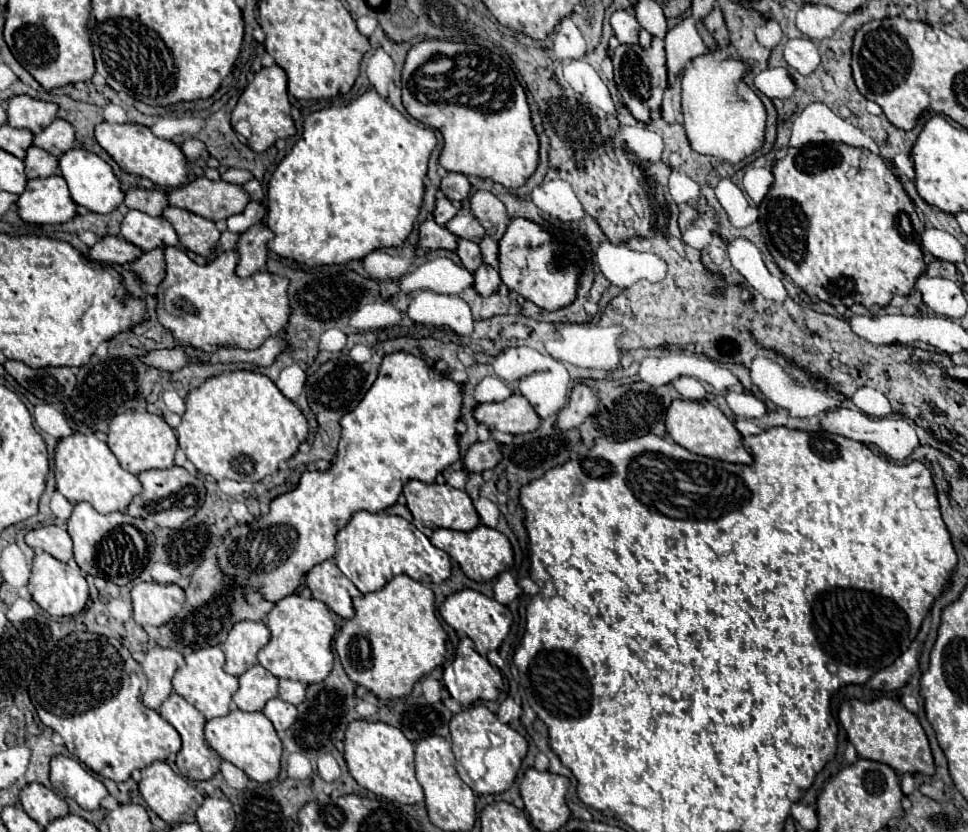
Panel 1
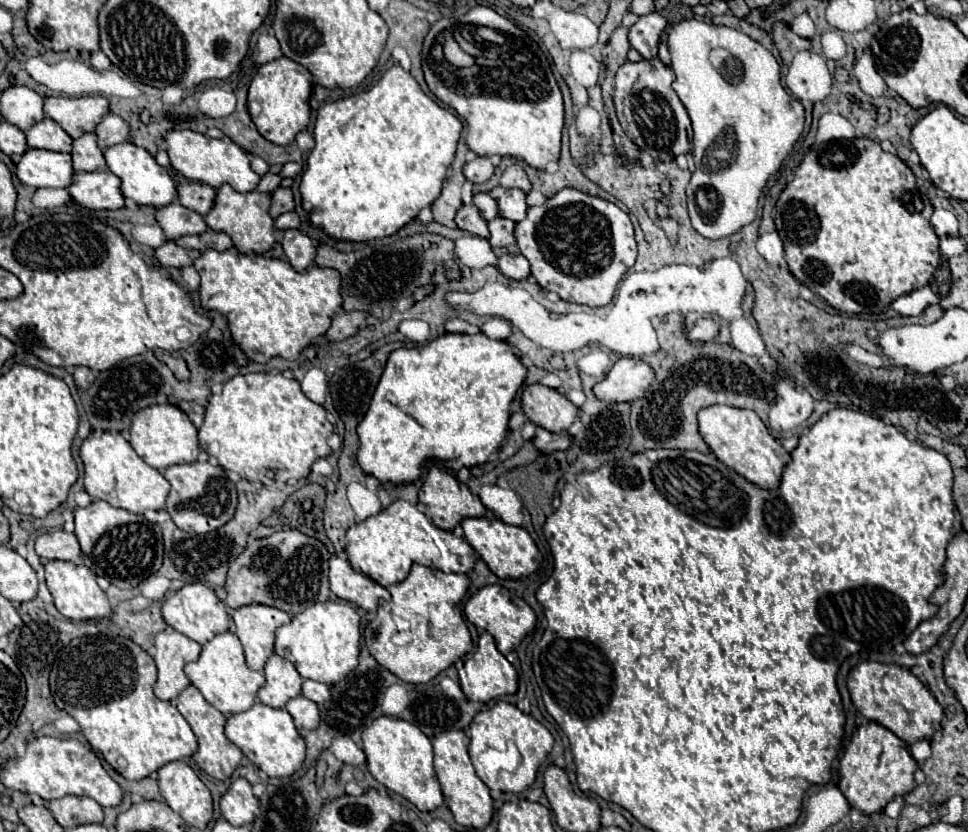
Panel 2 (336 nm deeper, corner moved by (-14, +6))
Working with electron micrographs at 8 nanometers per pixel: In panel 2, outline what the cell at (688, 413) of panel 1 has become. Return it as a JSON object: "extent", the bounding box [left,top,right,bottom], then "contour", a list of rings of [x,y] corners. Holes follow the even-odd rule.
{"extent":[699,406,791,490],"contour":[[[711,406],[699,412],[699,432],[709,444],[711,452],[735,470],[739,476],[763,490],[777,490],[781,472],[791,460],[791,454],[771,436],[761,418],[751,410],[739,410],[731,406]]]}

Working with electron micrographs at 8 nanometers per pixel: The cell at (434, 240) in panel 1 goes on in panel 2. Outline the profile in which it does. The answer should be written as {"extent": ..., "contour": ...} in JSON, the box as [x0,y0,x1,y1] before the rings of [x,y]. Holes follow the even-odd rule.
{"extent":[455,206,489,238],"contour":[[[463,206],[459,212],[457,212],[457,218],[455,218],[457,226],[461,230],[467,230],[475,236],[481,236],[481,238],[489,238],[489,230],[487,230],[487,222],[481,218],[479,210],[475,206]]]}

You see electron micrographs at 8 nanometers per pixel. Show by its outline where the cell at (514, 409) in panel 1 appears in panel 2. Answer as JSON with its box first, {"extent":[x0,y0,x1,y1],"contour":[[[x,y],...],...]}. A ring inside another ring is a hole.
{"extent":[521,384,579,432],"contour":[[[543,384],[527,386],[521,400],[525,416],[549,432],[565,432],[579,416],[579,408],[565,394]]]}

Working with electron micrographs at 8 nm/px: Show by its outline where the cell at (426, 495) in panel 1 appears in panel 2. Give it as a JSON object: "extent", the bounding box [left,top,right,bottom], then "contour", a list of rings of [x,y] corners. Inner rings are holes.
{"extent":[419,466,485,530],"contour":[[[437,466],[429,470],[419,490],[419,502],[425,516],[441,530],[453,530],[463,518],[485,516],[481,500],[453,474]]]}

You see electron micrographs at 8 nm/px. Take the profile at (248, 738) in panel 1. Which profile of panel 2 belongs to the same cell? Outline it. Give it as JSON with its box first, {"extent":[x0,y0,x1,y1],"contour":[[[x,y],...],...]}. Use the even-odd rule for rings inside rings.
{"extent":[225,702,305,778],"contour":[[[257,702],[249,710],[233,714],[233,716],[227,718],[225,736],[259,770],[263,770],[271,778],[275,778],[275,776],[277,778],[291,776],[293,772],[297,772],[303,766],[303,760],[305,760],[305,742],[303,742],[301,734],[297,732],[297,728],[293,724],[293,718],[291,718],[291,714],[287,710],[271,708],[271,706],[265,706],[265,704]]]}

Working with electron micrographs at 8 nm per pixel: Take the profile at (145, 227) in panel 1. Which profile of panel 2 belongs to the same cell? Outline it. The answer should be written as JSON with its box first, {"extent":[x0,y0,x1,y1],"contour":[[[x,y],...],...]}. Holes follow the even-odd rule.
{"extent":[157,202,207,240],"contour":[[[179,202],[157,210],[157,222],[165,230],[169,240],[177,240],[185,234],[201,234],[207,230],[207,222],[195,210],[181,206]]]}

